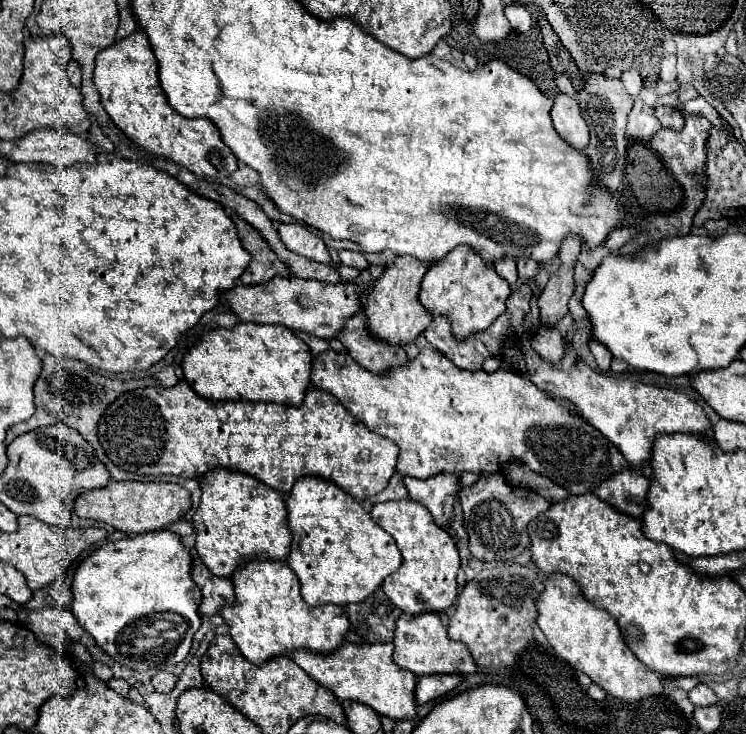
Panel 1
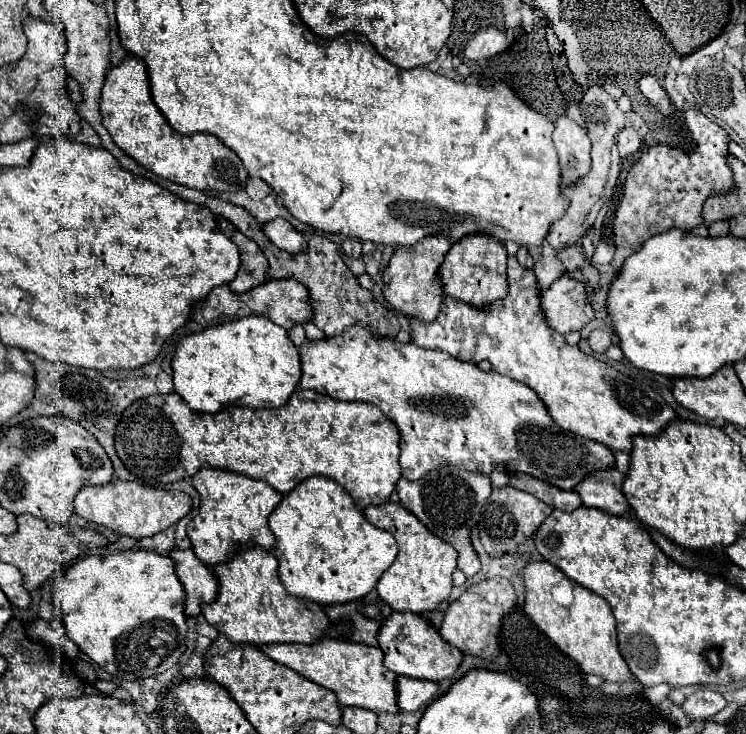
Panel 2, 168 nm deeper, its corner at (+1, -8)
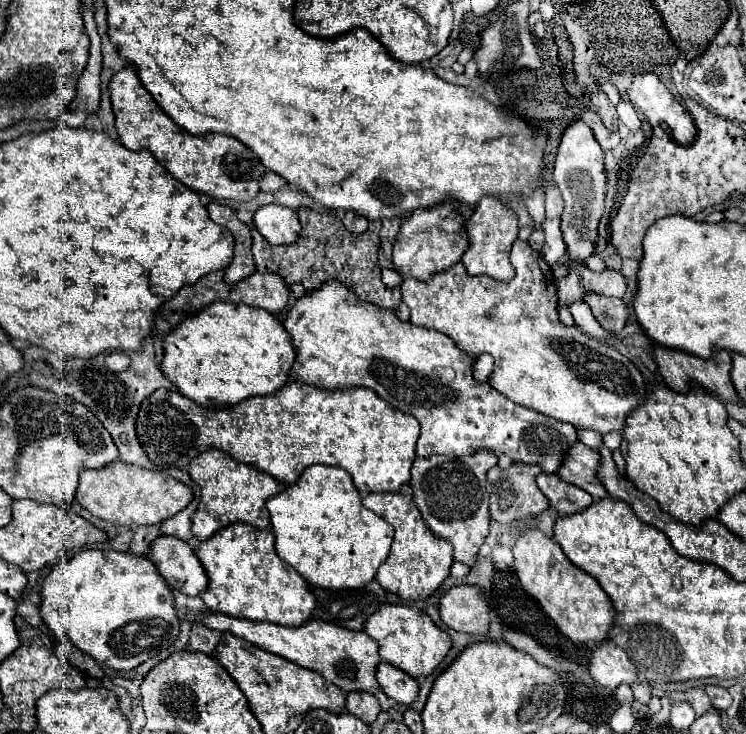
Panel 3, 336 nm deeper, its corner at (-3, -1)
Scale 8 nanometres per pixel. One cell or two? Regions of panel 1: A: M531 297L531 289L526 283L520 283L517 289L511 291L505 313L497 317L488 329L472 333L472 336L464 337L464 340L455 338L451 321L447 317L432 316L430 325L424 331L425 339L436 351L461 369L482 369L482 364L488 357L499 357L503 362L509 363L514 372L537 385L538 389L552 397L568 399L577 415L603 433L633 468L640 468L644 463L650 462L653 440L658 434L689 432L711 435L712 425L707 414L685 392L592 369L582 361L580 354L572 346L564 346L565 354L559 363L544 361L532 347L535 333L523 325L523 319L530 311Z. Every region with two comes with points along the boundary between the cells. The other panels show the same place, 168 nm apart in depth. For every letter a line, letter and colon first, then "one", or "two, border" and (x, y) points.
A: one

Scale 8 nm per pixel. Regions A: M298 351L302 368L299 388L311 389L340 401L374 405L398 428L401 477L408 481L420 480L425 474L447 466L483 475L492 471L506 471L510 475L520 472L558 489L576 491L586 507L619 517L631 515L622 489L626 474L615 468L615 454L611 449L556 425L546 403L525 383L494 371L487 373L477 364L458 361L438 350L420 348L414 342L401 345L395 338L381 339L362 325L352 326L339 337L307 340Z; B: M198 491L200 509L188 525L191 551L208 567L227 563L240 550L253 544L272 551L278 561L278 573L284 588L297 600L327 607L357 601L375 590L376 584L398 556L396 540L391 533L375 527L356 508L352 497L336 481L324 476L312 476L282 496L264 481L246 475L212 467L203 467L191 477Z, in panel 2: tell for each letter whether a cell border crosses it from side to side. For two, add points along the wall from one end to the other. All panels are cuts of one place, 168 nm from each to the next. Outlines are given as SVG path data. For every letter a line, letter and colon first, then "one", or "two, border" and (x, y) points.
A: two, border (614, 468), (593, 472), (586, 476), (574, 489)
B: two, border (283, 496), (267, 519), (268, 527), (274, 538), (272, 551)

